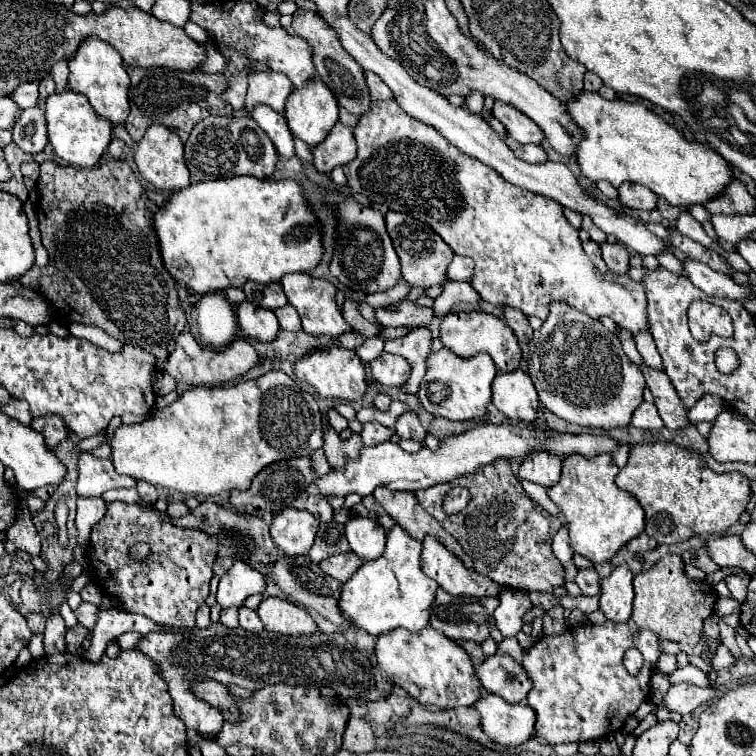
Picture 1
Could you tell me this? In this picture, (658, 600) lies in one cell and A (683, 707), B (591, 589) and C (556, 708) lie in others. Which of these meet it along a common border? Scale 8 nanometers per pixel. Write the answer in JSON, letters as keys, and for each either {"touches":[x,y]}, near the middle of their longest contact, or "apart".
{"A":"apart","B":"apart","C":{"touches":[646,628]}}

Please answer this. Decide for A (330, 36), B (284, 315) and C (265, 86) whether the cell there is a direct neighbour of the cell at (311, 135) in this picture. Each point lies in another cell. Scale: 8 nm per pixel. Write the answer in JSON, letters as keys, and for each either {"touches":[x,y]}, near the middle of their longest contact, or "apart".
{"A":{"touches":[328,89]},"B":"apart","C":{"touches":[286,100]}}

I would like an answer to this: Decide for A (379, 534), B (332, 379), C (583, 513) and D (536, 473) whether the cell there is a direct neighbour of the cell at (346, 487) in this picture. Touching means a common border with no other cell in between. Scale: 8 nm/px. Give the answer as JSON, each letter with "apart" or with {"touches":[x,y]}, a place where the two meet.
{"A":"apart","B":"apart","C":{"touches":[587,455]},"D":{"touches":[544,451]}}

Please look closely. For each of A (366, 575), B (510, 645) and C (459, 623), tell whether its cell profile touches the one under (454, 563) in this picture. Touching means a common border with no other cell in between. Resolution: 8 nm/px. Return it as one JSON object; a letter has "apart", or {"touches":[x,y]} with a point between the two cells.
{"A":{"touches":[425,571]},"B":"apart","C":{"touches":[466,595]}}

